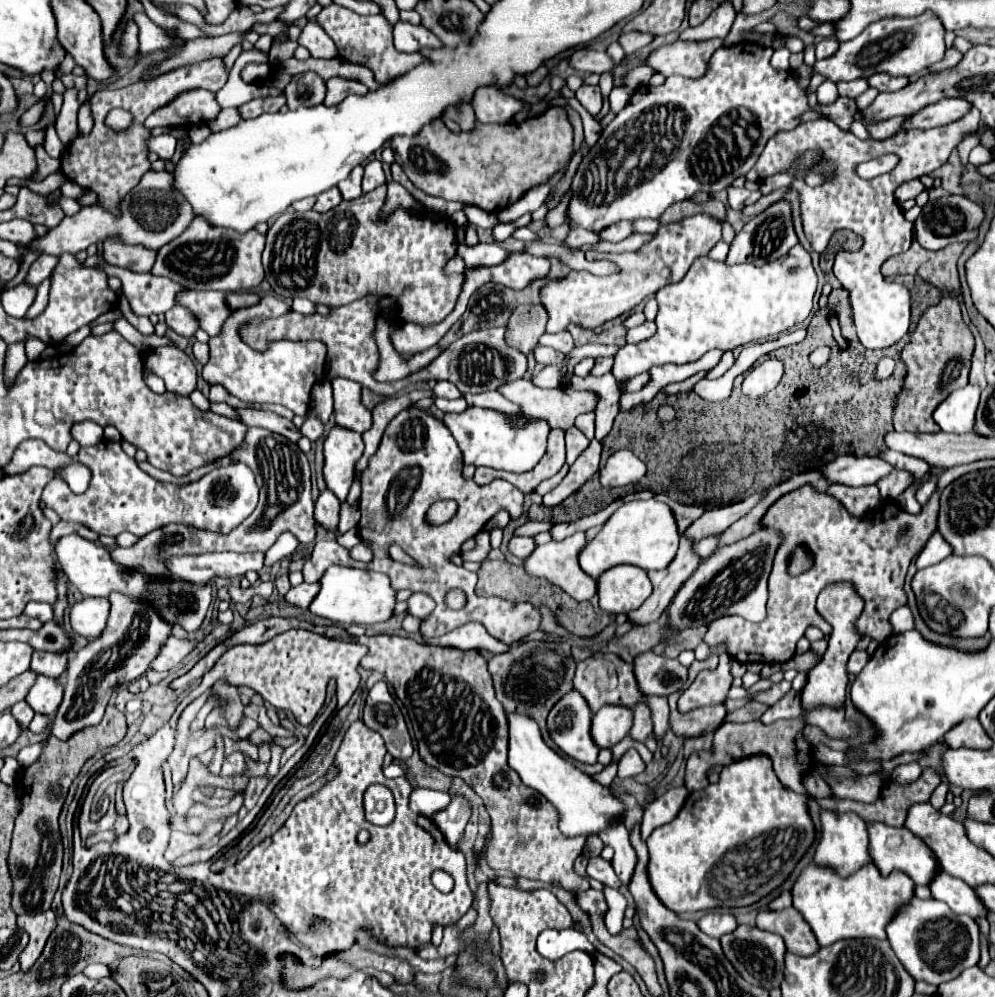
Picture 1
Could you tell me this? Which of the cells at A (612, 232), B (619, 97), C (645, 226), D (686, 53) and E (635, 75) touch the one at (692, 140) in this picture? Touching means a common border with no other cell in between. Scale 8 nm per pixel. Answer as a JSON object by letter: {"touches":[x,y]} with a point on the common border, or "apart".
{"A":{"touches":[614,223]},"B":{"touches":[626,102]},"C":{"touches":[644,218]},"D":{"touches":[700,76]},"E":{"touches":[641,85]}}

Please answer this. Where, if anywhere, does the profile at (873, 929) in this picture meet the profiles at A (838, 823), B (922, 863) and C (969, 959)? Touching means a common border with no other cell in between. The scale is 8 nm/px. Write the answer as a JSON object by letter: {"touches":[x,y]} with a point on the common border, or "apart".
{"A":{"touches":[837,871]},"B":{"touches":[893,871]},"C":{"touches":[895,915]}}

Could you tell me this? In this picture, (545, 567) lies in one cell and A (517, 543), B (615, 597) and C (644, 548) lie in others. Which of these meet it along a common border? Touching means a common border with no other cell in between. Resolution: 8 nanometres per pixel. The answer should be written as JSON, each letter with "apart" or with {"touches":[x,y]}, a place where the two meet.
{"A":{"touches":[531,553]},"B":{"touches":[597,586]},"C":{"touches":[582,568]}}

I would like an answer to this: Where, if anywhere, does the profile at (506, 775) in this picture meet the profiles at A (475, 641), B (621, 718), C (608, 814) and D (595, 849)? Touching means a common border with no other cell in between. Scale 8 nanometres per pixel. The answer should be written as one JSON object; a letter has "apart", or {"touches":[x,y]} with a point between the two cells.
{"A":{"touches":[449,646]},"B":"apart","C":{"touches":[535,789]},"D":{"touches":[584,845]}}

